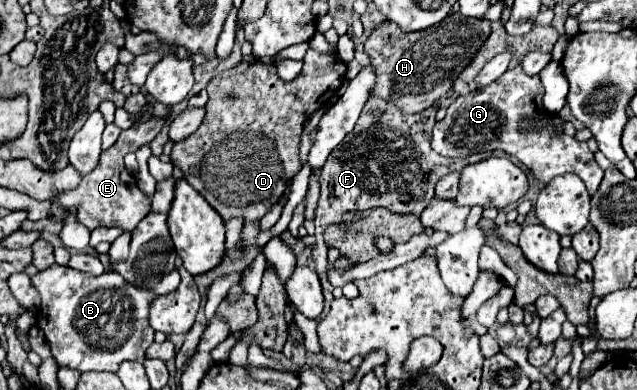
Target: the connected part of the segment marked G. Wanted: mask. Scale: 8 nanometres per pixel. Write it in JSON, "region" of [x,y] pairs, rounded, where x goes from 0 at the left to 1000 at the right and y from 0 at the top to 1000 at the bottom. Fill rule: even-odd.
{"region":[[[819,172],[797,177],[788,197],[782,197],[782,208],[744,238],[719,249],[703,274],[700,300],[681,321],[678,382],[697,403],[735,403],[741,392],[785,382],[816,408],[832,433],[832,444],[854,474],[882,444],[904,444],[920,469],[923,495],[932,500],[945,464],[948,438],[932,413],[932,392],[923,382],[920,367],[892,346],[873,346],[867,326],[838,331],[829,341],[816,336],[819,300],[835,305],[860,300],[860,290],[851,274],[851,244],[854,223],[845,192],[829,197],[819,182]]]}

